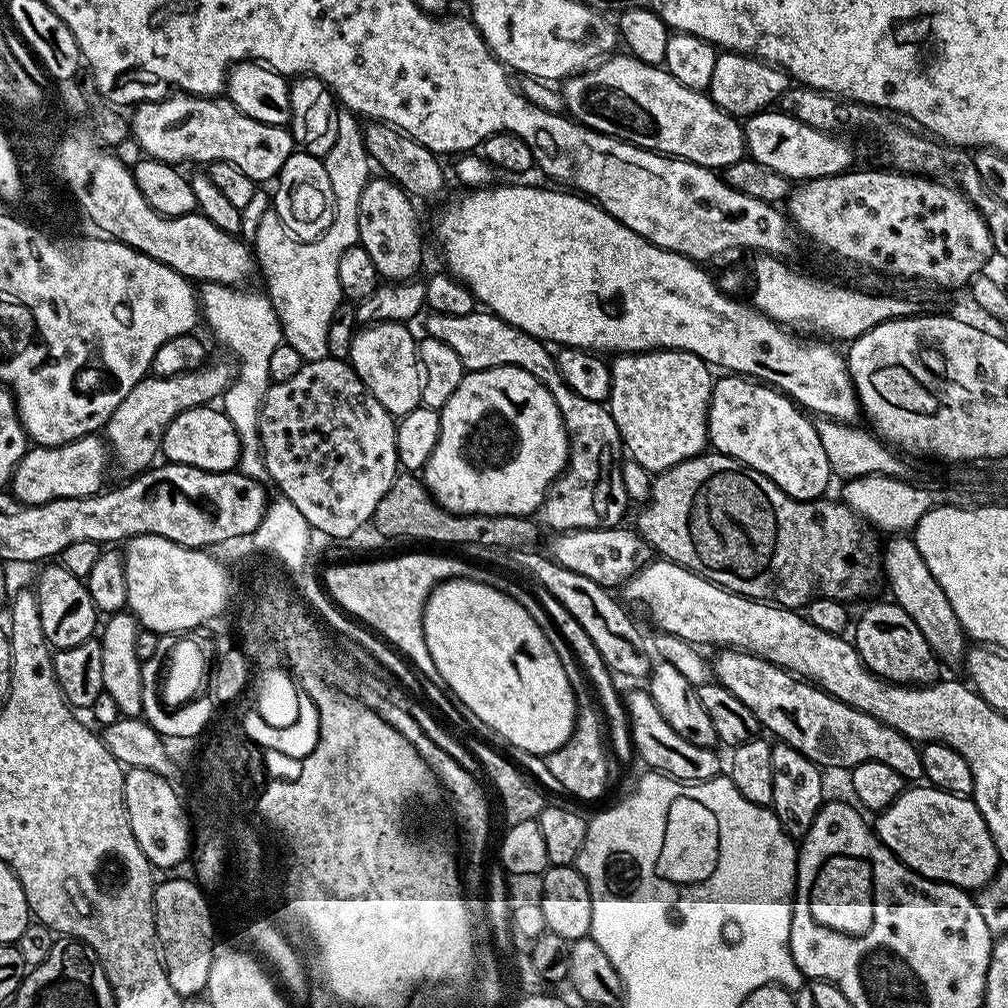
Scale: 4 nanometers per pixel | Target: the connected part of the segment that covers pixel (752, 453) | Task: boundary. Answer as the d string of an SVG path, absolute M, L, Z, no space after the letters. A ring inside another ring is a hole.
M724 374L713 383L708 403L708 442L719 455L729 456L770 478L782 491L795 500L818 500L825 495L828 483L834 480L830 461L815 423L783 392L747 376Z

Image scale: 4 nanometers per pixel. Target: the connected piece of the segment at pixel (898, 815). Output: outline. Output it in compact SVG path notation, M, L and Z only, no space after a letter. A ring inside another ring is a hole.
M914 784L903 790L890 806L881 809L877 816L874 820L876 836L904 865L922 877L972 892L987 885L1000 867L996 843L971 797L950 794L929 784Z

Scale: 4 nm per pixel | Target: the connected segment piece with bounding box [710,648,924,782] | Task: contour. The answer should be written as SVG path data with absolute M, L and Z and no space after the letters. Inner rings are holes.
M739 648L717 652L720 653L716 661L713 659L710 664L715 683L726 686L734 698L739 698L758 718L765 733L773 732L779 743L794 746L798 754L806 754L821 769L832 766L854 769L862 762L882 762L882 766L890 766L906 782L924 780L920 748L898 730L753 652L741 652Z

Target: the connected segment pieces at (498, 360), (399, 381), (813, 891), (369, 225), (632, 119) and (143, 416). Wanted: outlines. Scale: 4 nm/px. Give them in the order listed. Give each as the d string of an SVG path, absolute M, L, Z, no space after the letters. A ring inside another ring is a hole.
M477 310L465 316L447 316L446 314L429 315L427 335L438 342L446 342L458 354L458 358L464 363L468 372L481 372L487 368L501 368L502 366L514 366L534 374L550 390L554 402L564 419L564 428L568 432L568 466L560 473L560 477L548 488L544 496L542 513L543 523L552 527L553 533L573 532L579 528L614 528L621 523L624 511L630 507L630 501L626 494L626 486L622 482L622 445L618 426L614 422L611 412L601 401L587 400L582 394L574 394L570 386L562 378L562 374L556 365L556 357L550 351L549 345L543 340L534 338L517 328L511 328L502 318L492 315L487 310Z
M382 322L361 327L352 339L348 355L352 369L358 374L358 378L362 378L366 390L370 390L370 394L374 394L374 398L378 398L378 402L382 402L384 409L394 418L410 414L410 410L421 407L422 404L420 398L422 369L418 355L418 340L417 337L412 337L412 332L408 328L411 327L407 323L395 324L394 322Z
M836 850L836 854L820 858L816 874L812 874L810 880L796 882L796 888L802 888L802 892L796 892L792 897L792 902L812 904L814 916L818 920L852 932L852 934L848 934L848 940L864 940L868 936L870 906L880 896L876 864L864 862L862 858L858 858L850 852Z
M372 178L362 190L358 207L359 247L370 254L374 270L378 270L380 280L399 282L415 280L421 274L420 263L424 260L424 244L420 241L420 220L416 217L413 197L393 180Z
M613 54L587 72L577 72L562 84L562 95L567 115L571 119L607 136L616 136L628 144L636 144L663 156L675 156L701 164L703 168L723 170L732 163L745 159L744 129L741 121L724 112L705 93L695 92L675 80L667 68L635 60L630 54Z
M205 363L190 372L179 372L177 376L157 376L149 374L138 382L122 398L118 410L108 419L106 425L106 443L110 449L111 459L124 474L139 474L151 467L161 451L160 443L166 426L180 412L191 408L202 408L219 401L228 390L230 368L224 364Z

